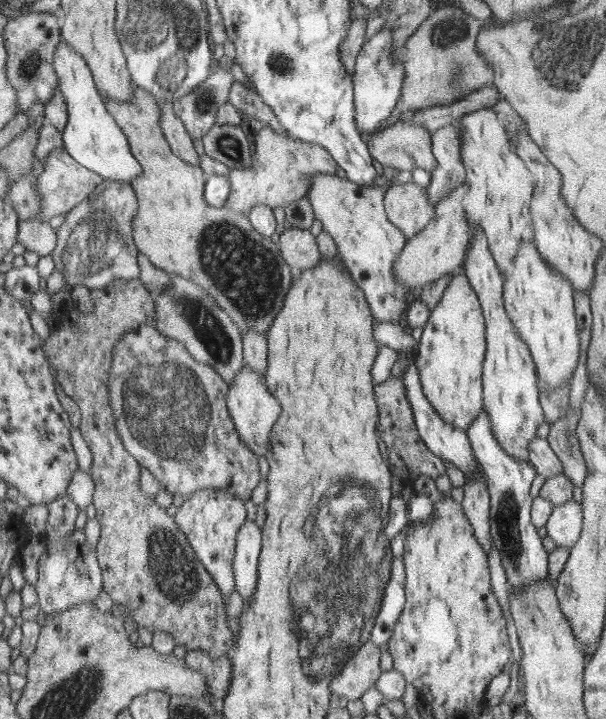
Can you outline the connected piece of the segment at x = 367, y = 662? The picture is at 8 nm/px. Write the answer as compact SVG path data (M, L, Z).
M372 641L365 642L356 656L333 678L330 690L347 700L358 700L374 686L382 673L380 670L381 649Z

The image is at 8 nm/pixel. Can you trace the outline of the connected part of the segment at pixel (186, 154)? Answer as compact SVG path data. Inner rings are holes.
M164 99L161 107L161 124L169 146L181 159L192 165L198 165L198 156L194 150L193 138L185 129L184 123L174 113L173 101Z

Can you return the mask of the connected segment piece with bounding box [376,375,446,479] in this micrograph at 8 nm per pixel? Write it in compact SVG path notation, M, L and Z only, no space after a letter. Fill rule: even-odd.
M390 376L385 382L377 385L376 399L381 409L381 421L378 427L380 438L384 442L390 467L395 466L394 474L400 476L400 470L404 469L407 477L421 478L430 476L436 479L441 474L446 474L444 462L437 458L425 446L417 431L412 407L407 398L406 386L403 378Z

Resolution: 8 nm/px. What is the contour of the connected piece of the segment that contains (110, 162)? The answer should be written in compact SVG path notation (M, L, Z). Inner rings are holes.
M64 38L62 46L58 45L58 78L62 78L62 86L59 87L67 106L67 123L63 132L66 150L82 166L94 170L104 180L131 184L134 178L142 174L142 165L134 158L128 136L108 110L89 64L72 46L66 44Z

